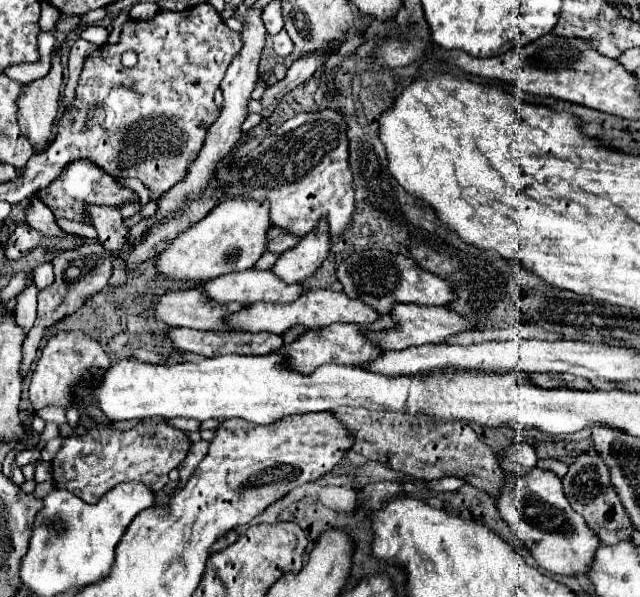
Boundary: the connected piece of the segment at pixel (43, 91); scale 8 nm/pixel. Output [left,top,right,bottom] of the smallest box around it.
[17,33,67,151]

